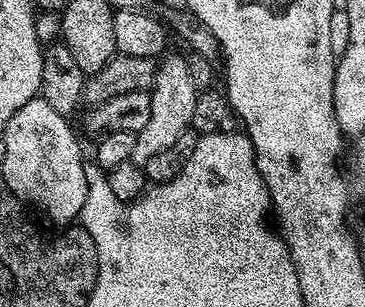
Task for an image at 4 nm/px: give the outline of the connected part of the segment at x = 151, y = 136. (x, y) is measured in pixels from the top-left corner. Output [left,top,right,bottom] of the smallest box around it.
[132,52,199,164]

